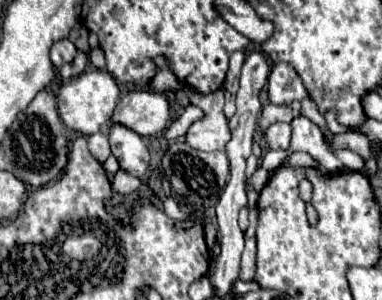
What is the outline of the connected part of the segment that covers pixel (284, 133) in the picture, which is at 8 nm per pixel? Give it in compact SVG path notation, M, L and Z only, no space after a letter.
M276 122L266 130L264 138L272 150L286 150L290 144L290 126L286 122Z

